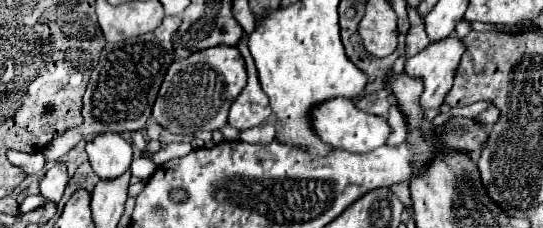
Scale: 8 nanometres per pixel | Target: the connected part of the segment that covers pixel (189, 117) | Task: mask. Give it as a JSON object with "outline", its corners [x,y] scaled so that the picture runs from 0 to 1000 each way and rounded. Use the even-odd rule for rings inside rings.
{"outline":[[[392,202],[319,272],[282,465],[282,518],[315,588],[355,596],[363,570],[400,570],[418,544],[425,447],[455,368],[451,263],[436,202]]]}

